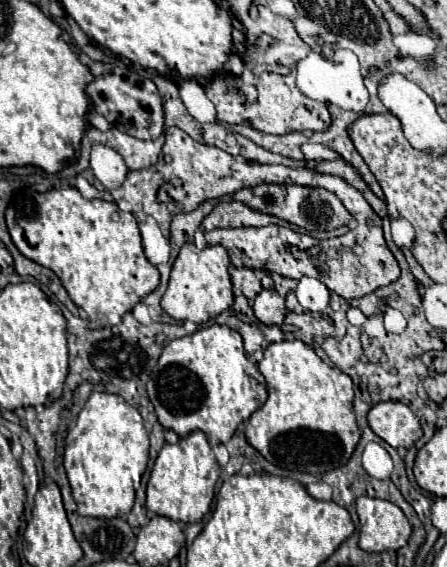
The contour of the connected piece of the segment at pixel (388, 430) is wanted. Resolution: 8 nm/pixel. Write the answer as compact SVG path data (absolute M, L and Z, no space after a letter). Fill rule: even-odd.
M380 402L368 412L368 424L376 436L392 448L410 448L422 438L416 414L402 402Z

